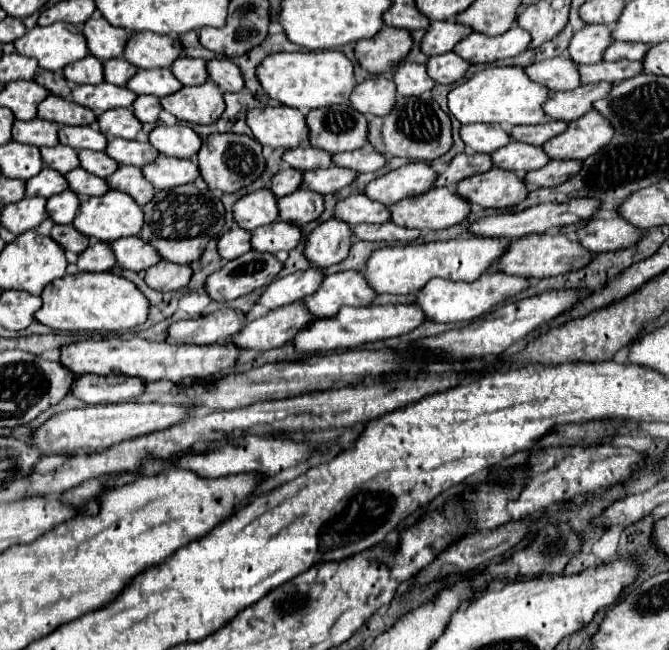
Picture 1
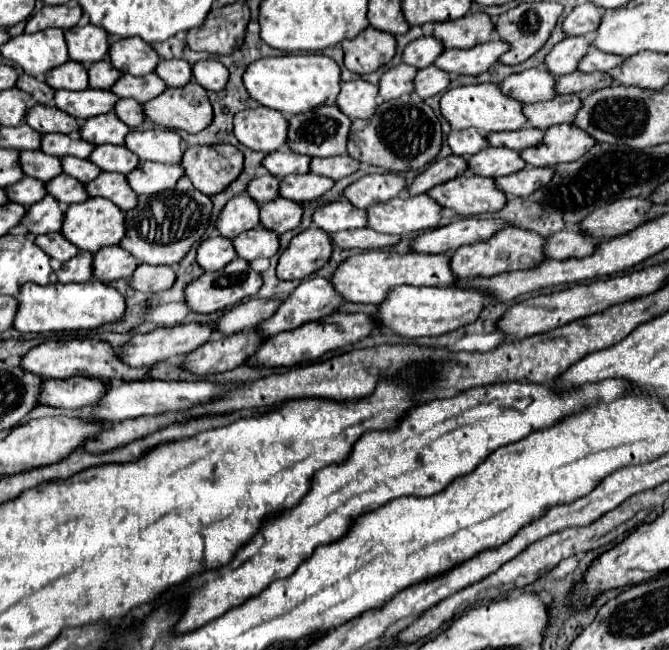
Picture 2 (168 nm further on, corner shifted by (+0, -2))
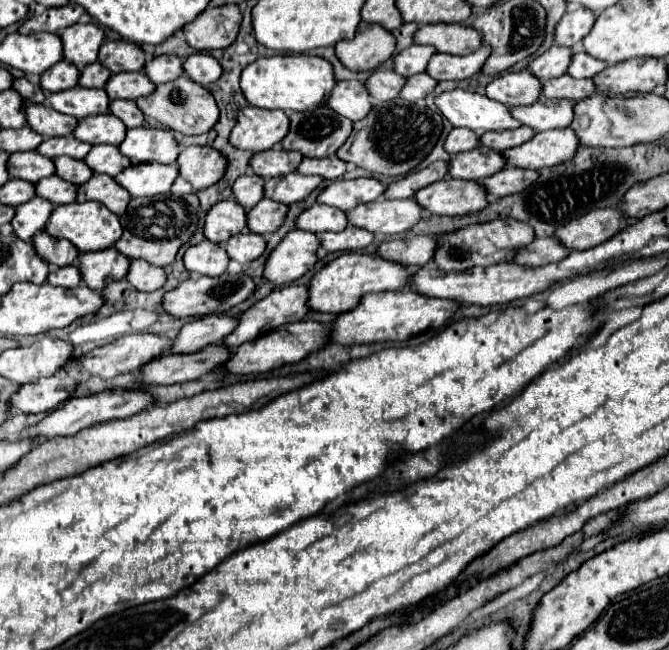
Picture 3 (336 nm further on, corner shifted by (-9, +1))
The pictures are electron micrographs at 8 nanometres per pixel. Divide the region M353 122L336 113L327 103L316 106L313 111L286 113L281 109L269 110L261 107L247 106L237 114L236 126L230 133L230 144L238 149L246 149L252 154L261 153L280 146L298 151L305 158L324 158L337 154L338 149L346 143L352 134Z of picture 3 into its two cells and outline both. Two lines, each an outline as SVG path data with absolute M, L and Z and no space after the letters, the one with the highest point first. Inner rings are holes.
M327 103L316 106L313 111L303 113L292 111L288 114L290 118L289 132L281 141L280 147L298 151L305 158L324 158L337 154L338 149L346 143L353 131L352 120L336 113L336 110L331 109Z
M247 106L237 114L236 126L230 133L230 144L252 154L261 153L280 146L288 135L289 127L289 114L281 109Z

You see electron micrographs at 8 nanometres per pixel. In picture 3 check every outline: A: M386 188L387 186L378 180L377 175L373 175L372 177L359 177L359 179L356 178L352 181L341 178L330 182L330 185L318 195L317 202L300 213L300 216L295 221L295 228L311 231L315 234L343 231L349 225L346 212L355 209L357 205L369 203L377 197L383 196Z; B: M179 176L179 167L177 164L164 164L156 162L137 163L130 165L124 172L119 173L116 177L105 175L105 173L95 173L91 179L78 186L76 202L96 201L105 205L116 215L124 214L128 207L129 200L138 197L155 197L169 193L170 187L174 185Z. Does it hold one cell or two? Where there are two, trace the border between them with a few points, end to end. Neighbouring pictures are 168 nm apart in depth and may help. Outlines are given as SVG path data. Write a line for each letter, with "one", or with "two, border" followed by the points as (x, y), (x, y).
A: two, border (316, 202), (335, 206), (345, 212)
B: two, border (113, 178), (129, 192), (132, 198)

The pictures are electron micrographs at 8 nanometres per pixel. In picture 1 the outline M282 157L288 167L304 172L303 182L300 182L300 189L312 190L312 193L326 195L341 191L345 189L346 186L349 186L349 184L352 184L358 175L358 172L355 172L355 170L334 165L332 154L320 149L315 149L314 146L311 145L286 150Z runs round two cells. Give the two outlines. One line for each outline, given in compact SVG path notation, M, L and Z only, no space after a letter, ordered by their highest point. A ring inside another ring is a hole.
M311 145L286 150L282 157L288 167L304 173L311 170L326 169L334 165L332 154L315 149Z
M337 165L329 166L326 169L311 170L303 174L300 189L312 190L312 193L321 195L331 194L352 184L357 175L358 172L355 172L355 170Z

